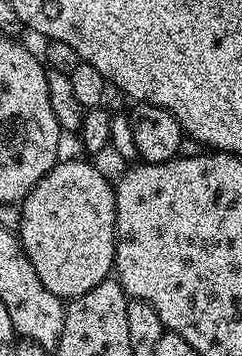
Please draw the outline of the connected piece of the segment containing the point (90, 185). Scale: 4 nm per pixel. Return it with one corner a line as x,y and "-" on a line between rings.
70,158
55,162
54,167
42,177
20,203
21,214
16,233
22,240
22,247
36,268
36,276
44,288
57,298
69,300
84,296
96,284
111,277
114,268
114,225
116,224
116,200
114,186
90,162
77,162

